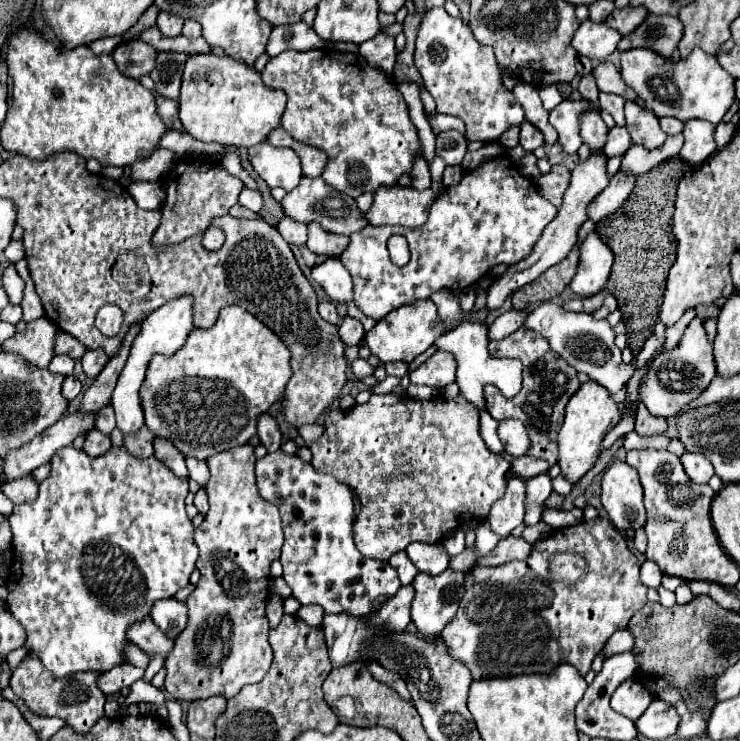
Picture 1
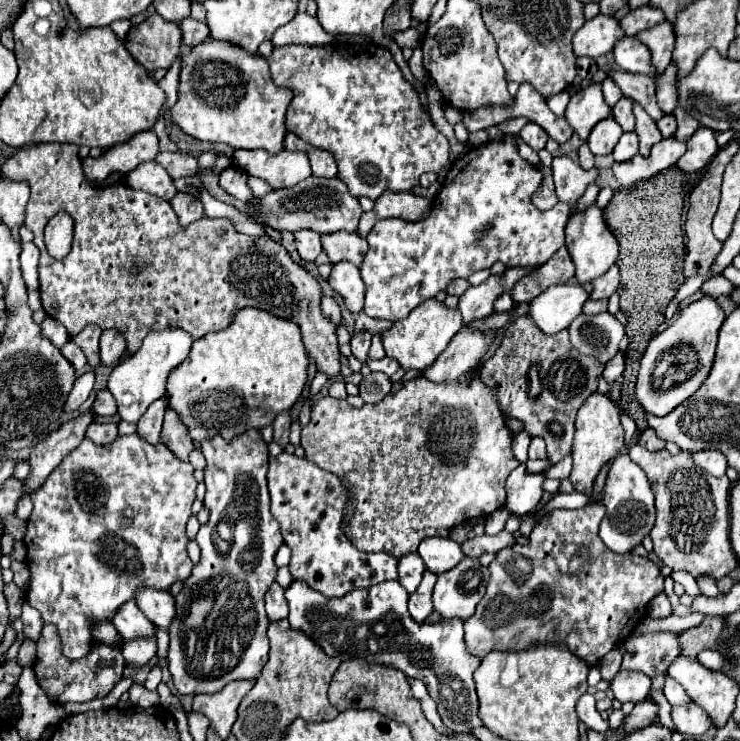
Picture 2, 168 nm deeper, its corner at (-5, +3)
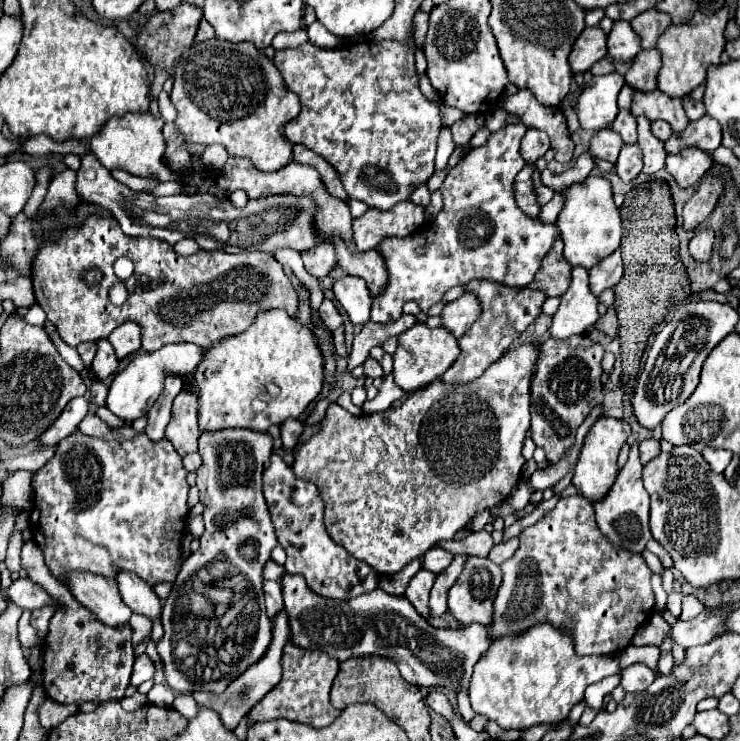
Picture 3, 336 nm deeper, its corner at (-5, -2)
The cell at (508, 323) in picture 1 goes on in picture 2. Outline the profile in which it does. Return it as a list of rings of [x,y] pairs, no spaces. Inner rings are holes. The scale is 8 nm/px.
[[[579,283],[553,285],[527,305],[525,315],[533,319],[541,331],[557,333],[571,325],[571,321],[581,313],[581,307],[587,299],[589,295]]]

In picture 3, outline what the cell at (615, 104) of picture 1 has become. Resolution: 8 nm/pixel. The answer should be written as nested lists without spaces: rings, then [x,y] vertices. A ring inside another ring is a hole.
[[[619,110],[615,122],[611,124],[611,128],[621,134],[623,142],[625,144],[635,144],[637,142],[637,124],[635,124],[635,118],[629,110]]]

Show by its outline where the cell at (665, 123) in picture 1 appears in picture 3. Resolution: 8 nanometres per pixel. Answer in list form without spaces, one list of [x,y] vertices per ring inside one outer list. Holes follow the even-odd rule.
[[[657,120],[657,122],[651,122],[651,132],[659,138],[659,140],[667,140],[673,132],[671,132],[671,128],[669,128],[669,124],[667,122],[663,122],[663,120]]]

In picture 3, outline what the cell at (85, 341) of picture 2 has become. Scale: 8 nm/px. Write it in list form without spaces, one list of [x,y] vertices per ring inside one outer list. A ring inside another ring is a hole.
[[[107,338],[97,340],[97,354],[93,360],[93,372],[97,378],[107,380],[111,374],[115,374],[119,368],[119,358],[113,352],[113,346]]]

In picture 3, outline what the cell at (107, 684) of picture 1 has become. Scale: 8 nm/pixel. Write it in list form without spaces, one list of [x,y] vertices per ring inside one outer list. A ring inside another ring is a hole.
[[[133,614],[129,620],[131,628],[133,628],[133,646],[141,644],[149,634],[151,634],[151,620],[145,616],[137,616]]]

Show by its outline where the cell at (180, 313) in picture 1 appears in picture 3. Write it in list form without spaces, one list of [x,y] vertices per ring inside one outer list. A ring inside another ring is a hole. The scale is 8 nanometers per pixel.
[[[187,342],[185,344],[167,344],[157,352],[139,354],[111,382],[109,394],[105,400],[107,410],[111,410],[115,416],[119,416],[121,420],[127,420],[127,422],[133,422],[133,420],[145,416],[149,412],[149,408],[155,404],[155,400],[159,398],[159,394],[163,392],[165,378],[171,374],[187,376],[191,370],[197,368],[197,364],[201,362],[201,356],[203,356],[203,350],[199,346],[187,344]]]

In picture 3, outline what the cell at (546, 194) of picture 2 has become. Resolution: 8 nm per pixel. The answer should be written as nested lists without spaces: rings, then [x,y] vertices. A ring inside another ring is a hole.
[[[525,164],[525,168],[517,174],[515,178],[515,200],[517,200],[517,206],[531,218],[537,218],[541,206],[537,204],[537,198],[535,198],[535,192],[533,192],[533,182],[531,182],[531,174],[533,174],[533,166],[531,164]]]

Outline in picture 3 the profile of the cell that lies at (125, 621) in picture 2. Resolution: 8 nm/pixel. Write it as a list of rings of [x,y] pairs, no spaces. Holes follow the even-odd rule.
[[[69,572],[71,584],[69,592],[103,624],[123,626],[133,614],[121,600],[115,580],[105,580],[103,576],[91,576],[91,572]]]

